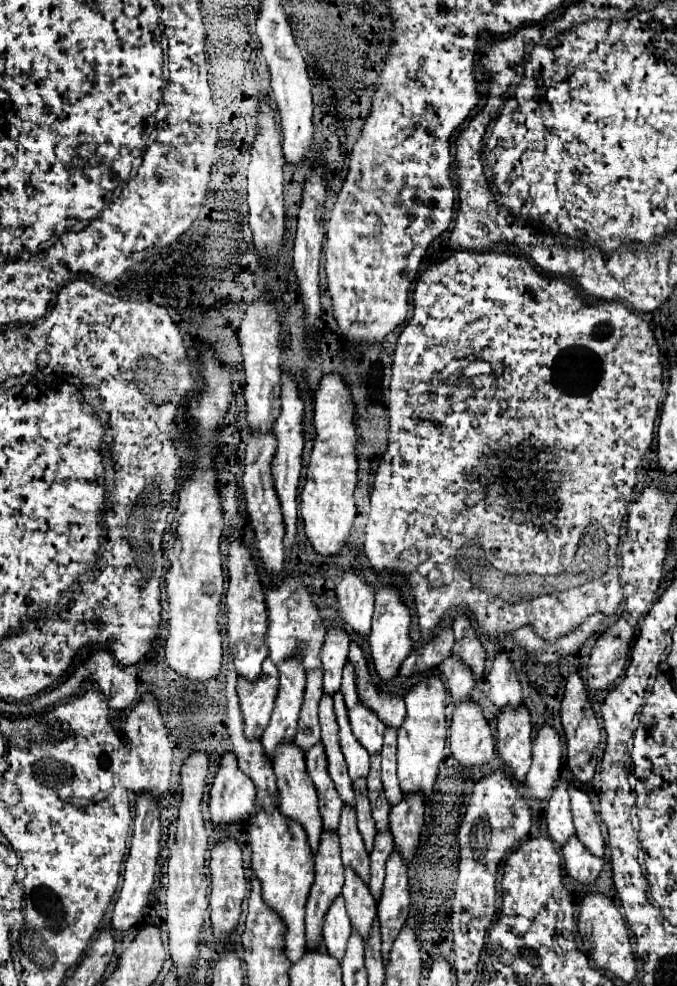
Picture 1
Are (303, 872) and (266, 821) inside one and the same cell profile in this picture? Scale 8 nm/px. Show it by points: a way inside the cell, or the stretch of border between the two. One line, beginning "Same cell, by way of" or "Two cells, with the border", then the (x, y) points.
Same cell, by way of (295, 868)

